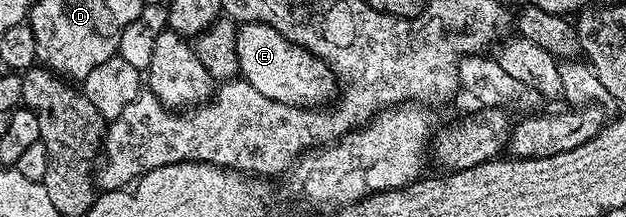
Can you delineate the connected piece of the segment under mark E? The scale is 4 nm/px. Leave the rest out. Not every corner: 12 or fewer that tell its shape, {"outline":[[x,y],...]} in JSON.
{"outline":[[266,23],[237,28],[239,75],[255,93],[324,108],[333,68]]}

